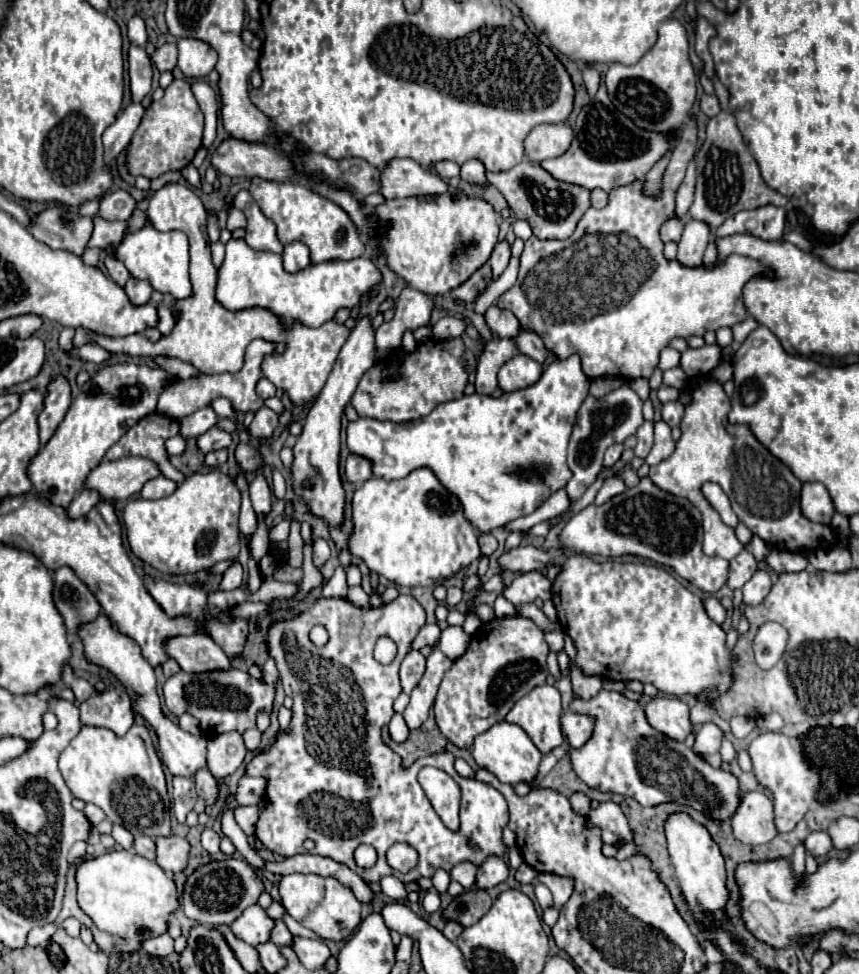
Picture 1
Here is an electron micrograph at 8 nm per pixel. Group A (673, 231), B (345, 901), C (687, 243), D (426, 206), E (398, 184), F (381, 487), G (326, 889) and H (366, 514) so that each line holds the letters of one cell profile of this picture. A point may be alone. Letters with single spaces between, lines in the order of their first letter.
A
B G
C
D
E
F H

